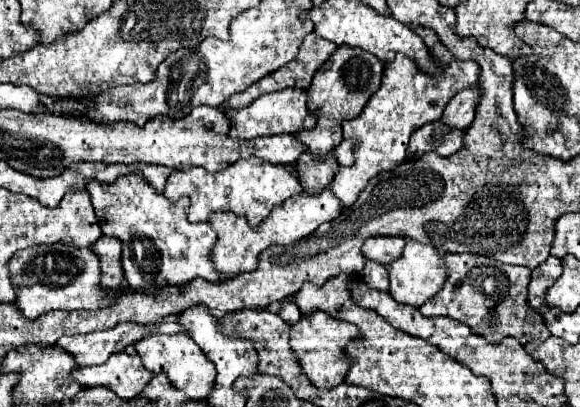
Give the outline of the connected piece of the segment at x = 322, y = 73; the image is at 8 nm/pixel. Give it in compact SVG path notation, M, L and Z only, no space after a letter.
M339 46L337 52L329 58L325 68L321 66L319 72L313 76L313 82L307 90L309 111L317 110L317 124L311 130L301 130L293 134L297 140L303 142L307 152L303 152L301 160L295 164L295 176L299 178L305 194L319 194L325 186L331 184L335 170L339 168L337 160L333 160L333 148L343 140L341 138L341 122L355 118L363 112L365 104L381 86L383 62L379 58L367 56L357 48Z

